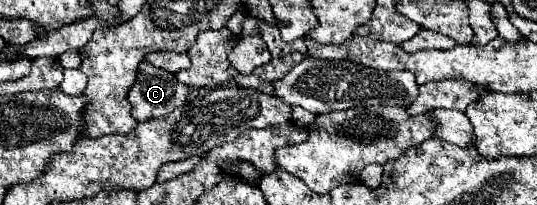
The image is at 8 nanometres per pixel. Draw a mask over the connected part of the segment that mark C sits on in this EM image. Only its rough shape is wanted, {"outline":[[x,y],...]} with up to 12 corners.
{"outline":[[141,62],[127,100],[147,122],[183,106],[187,86]]}

